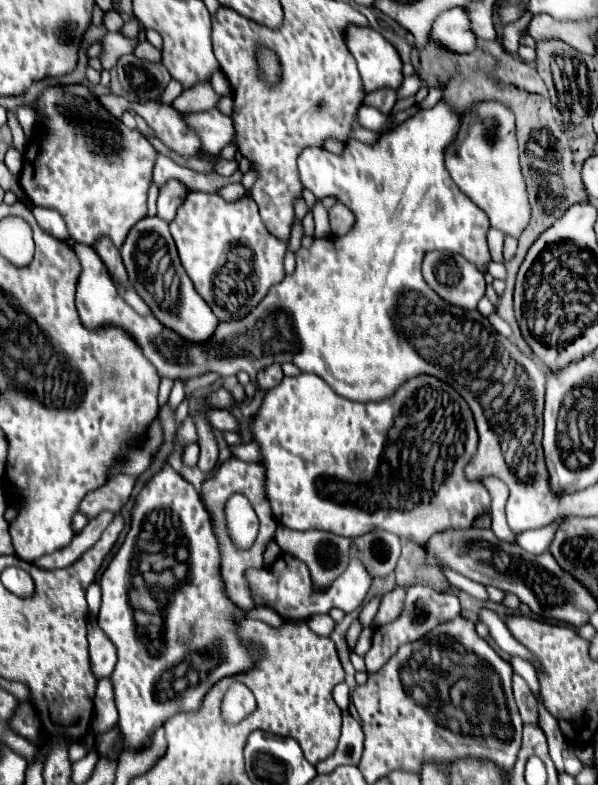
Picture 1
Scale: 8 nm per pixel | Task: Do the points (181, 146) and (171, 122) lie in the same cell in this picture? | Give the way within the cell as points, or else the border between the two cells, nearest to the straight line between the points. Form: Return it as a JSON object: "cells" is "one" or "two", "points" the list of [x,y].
{"cells":"one","points":[[174,134]]}

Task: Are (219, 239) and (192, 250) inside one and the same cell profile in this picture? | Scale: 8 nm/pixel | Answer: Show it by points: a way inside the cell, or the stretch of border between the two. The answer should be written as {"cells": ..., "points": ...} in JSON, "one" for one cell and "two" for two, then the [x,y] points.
{"cells":"one","points":[[205,244]]}

